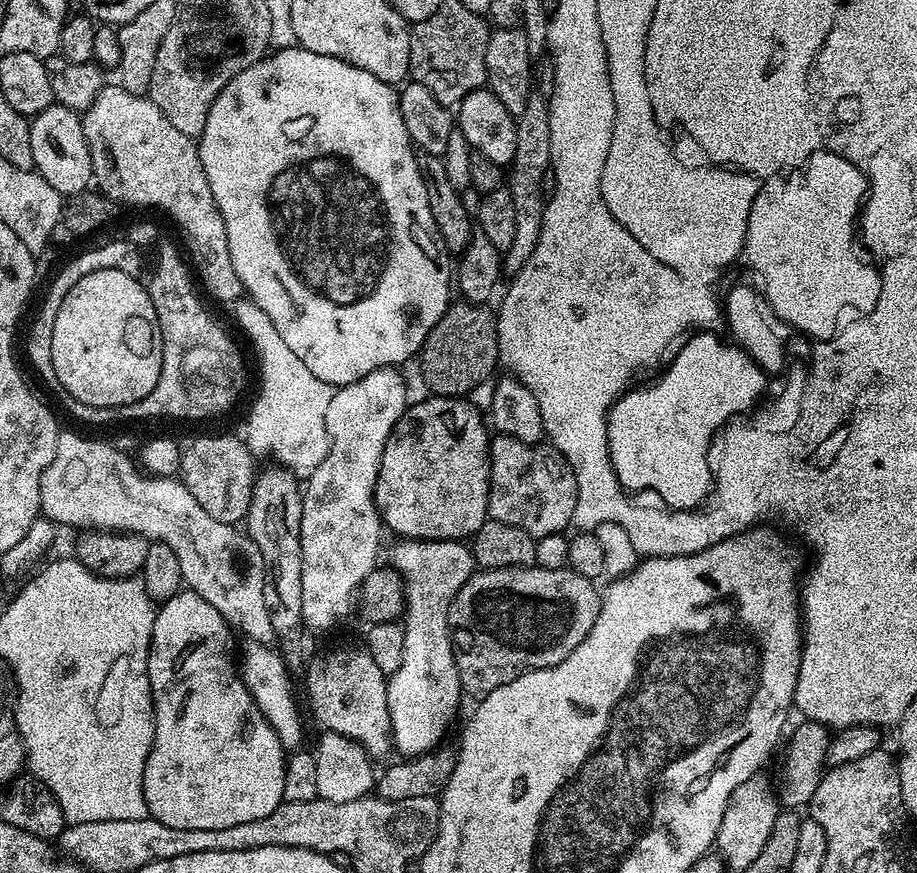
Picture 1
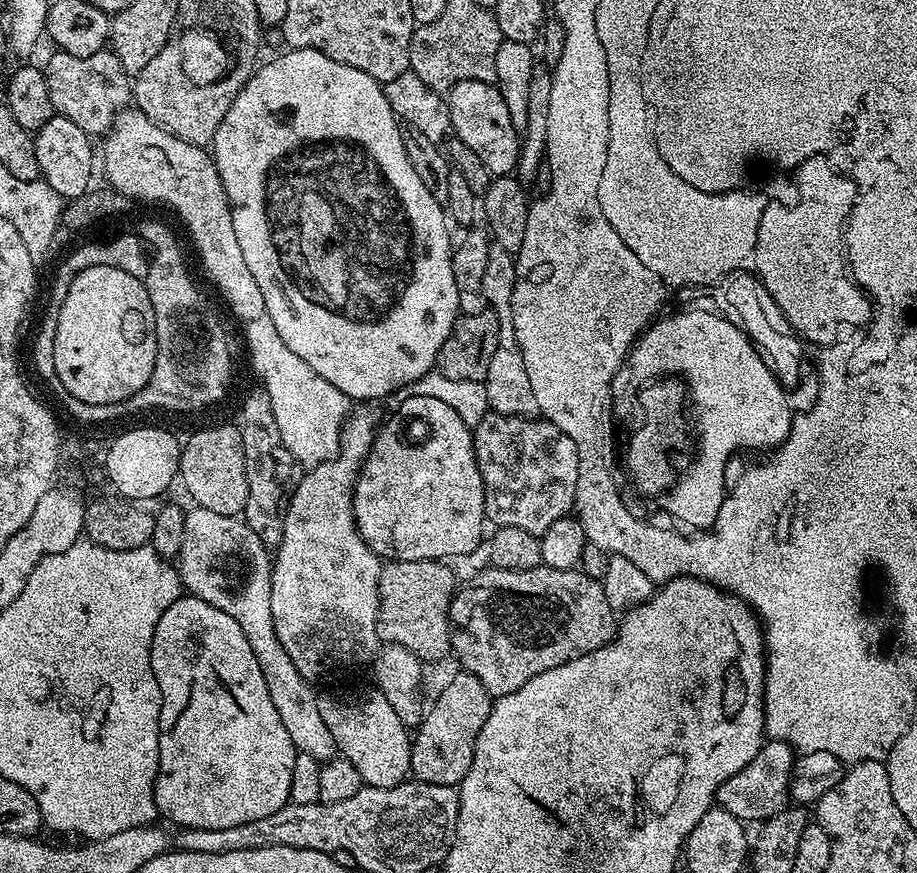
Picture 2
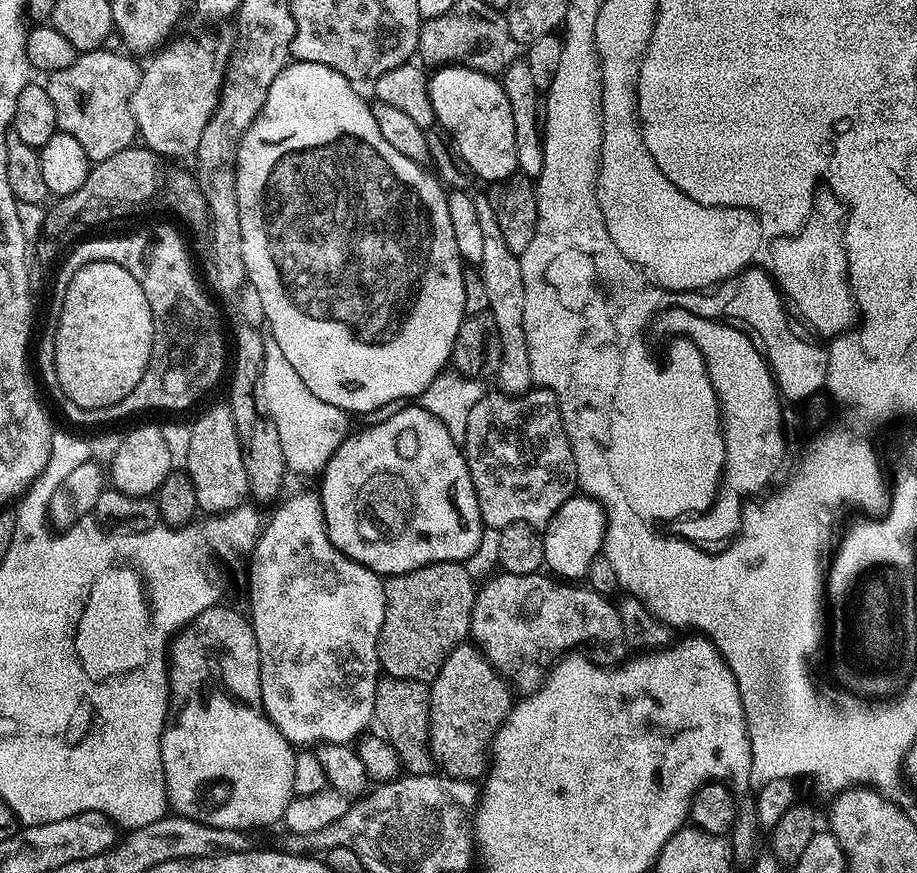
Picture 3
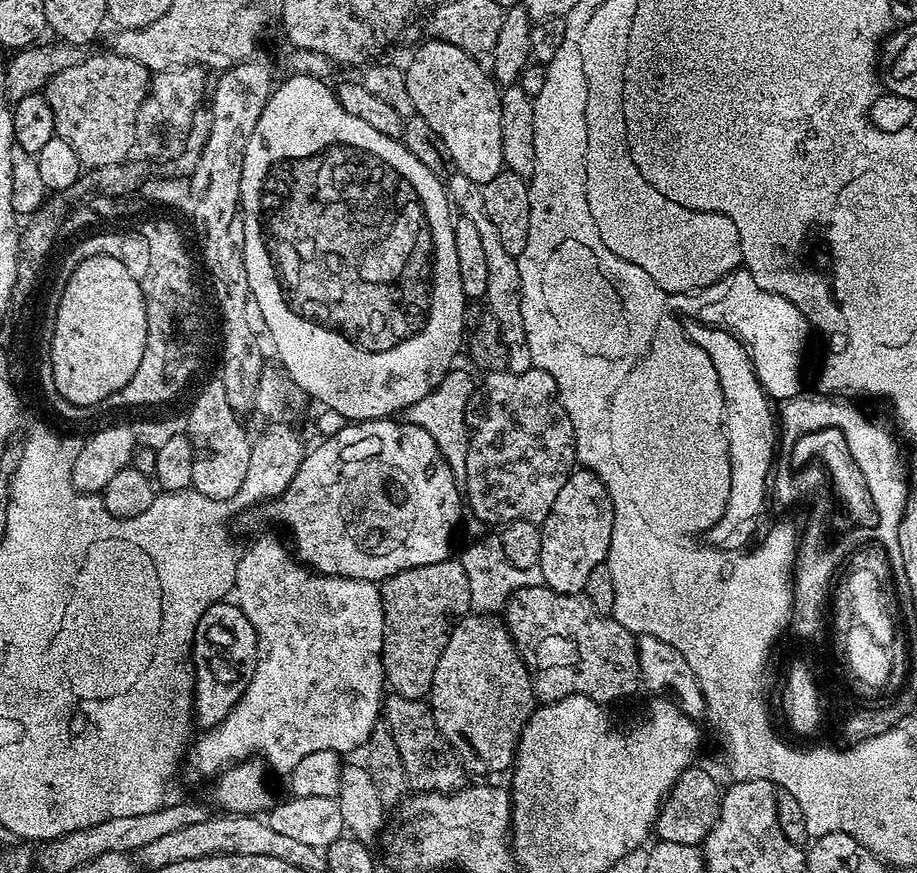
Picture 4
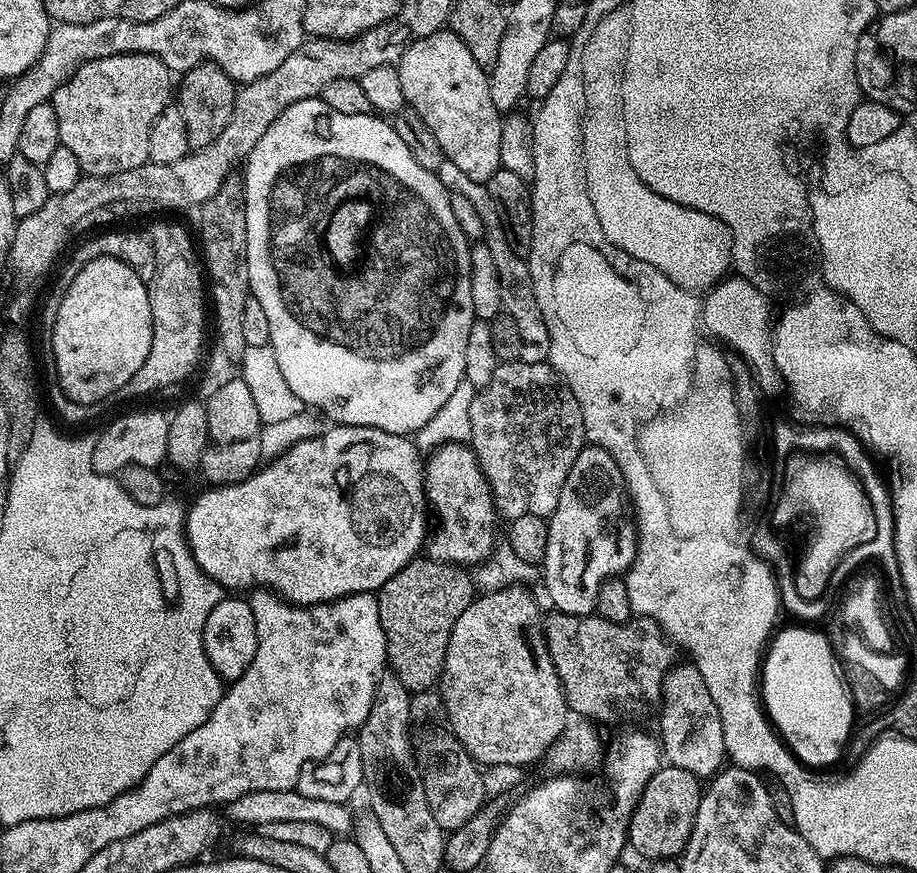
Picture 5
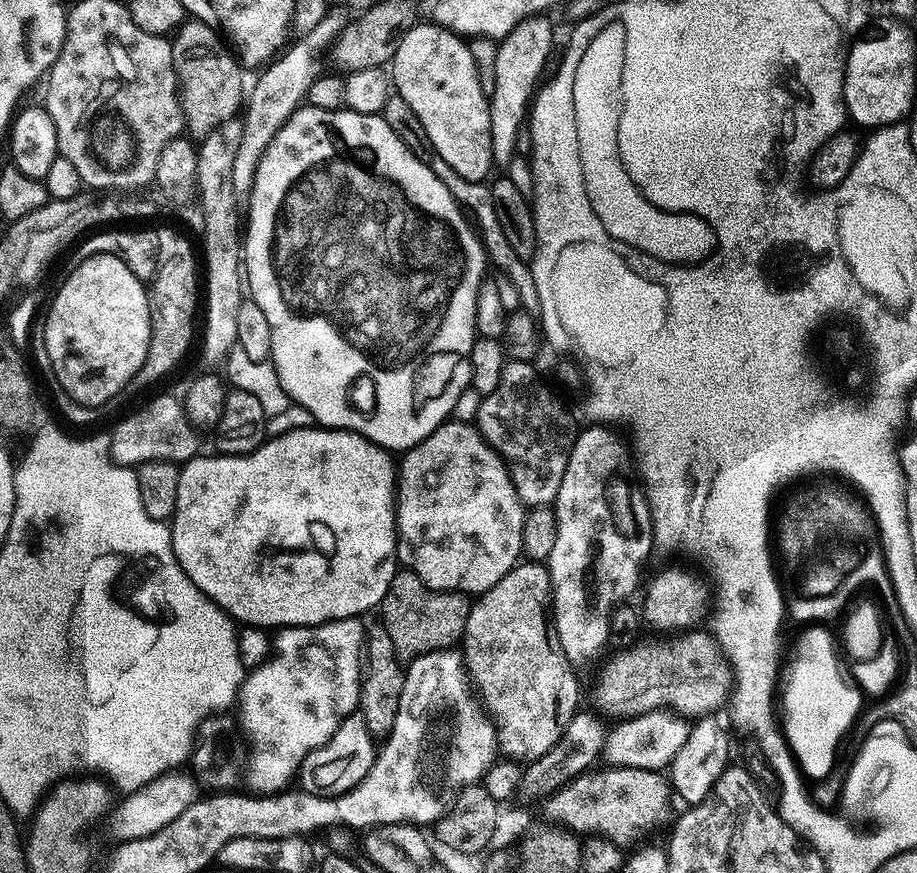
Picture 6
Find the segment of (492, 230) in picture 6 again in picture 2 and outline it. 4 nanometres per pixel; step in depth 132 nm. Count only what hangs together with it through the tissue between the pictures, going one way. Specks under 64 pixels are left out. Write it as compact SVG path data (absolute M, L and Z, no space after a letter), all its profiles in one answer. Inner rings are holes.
M493 243L489 250L489 262L486 274L482 277L481 293L491 311L496 313L500 329L498 330L498 350L490 357L490 370L486 370L483 384L491 411L503 416L521 416L531 420L540 416L538 398L534 398L534 389L530 387L530 378L526 374L526 362L522 362L522 350L518 350L518 338L512 321L512 295L516 281L516 258L502 246Z

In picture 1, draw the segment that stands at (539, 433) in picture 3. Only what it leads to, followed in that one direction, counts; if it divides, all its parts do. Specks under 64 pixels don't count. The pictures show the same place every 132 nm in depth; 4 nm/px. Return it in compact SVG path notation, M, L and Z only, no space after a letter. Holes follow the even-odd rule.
M496 434L488 446L488 459L488 515L491 519L506 522L506 526L518 526L518 530L526 530L526 534L537 538L563 533L564 527L572 524L578 502L578 482L570 462L551 443L527 444L518 438Z

